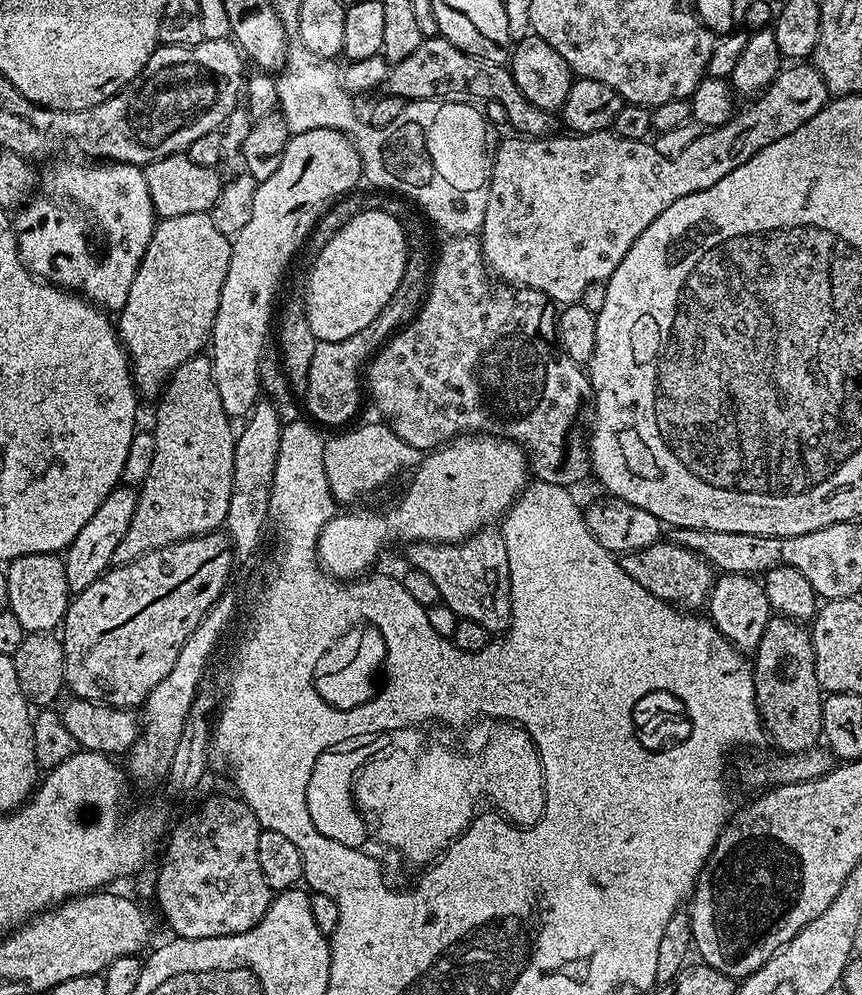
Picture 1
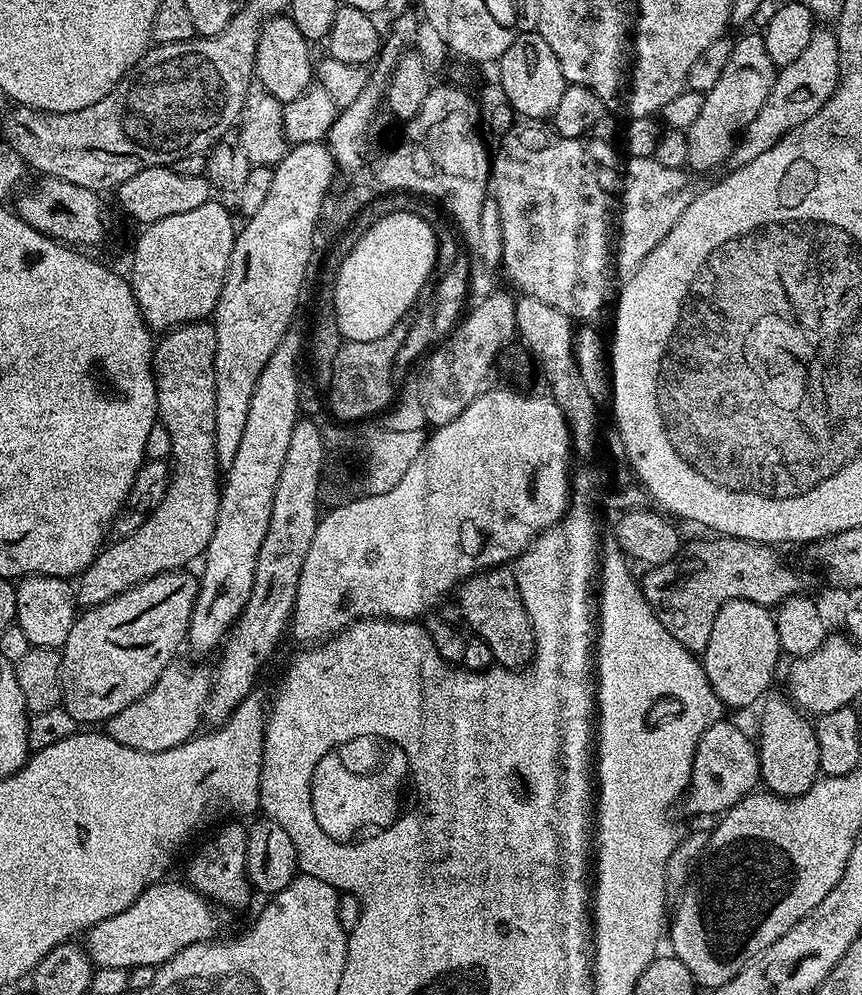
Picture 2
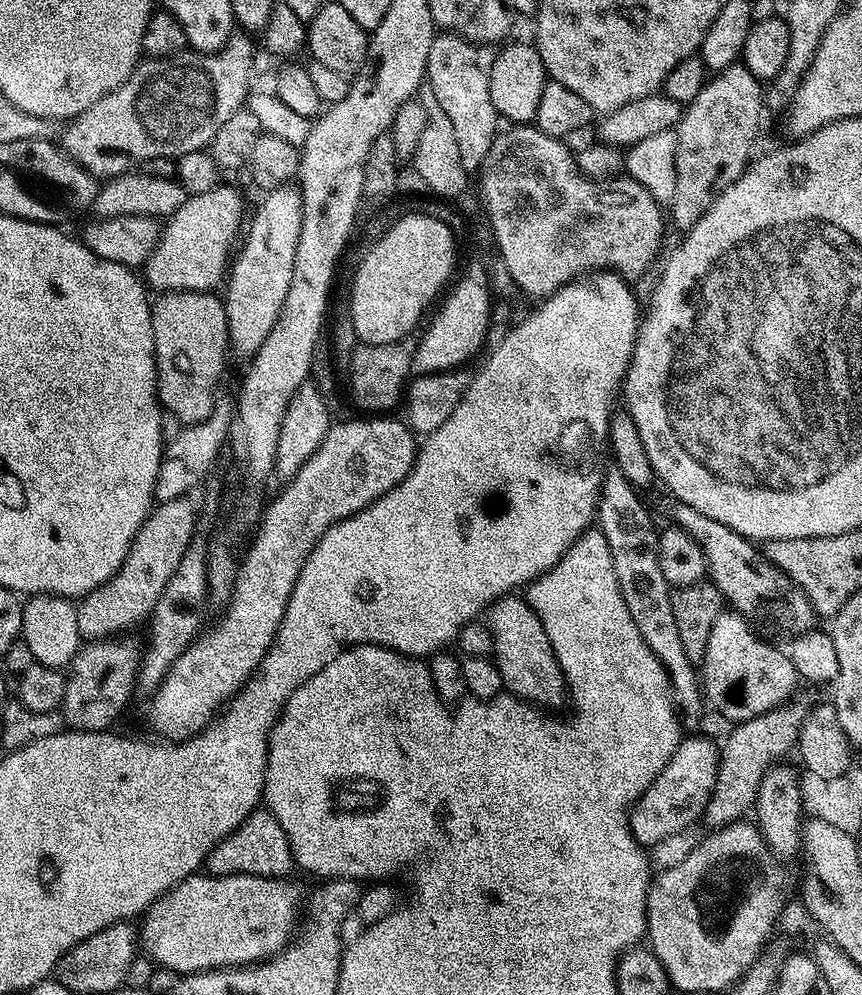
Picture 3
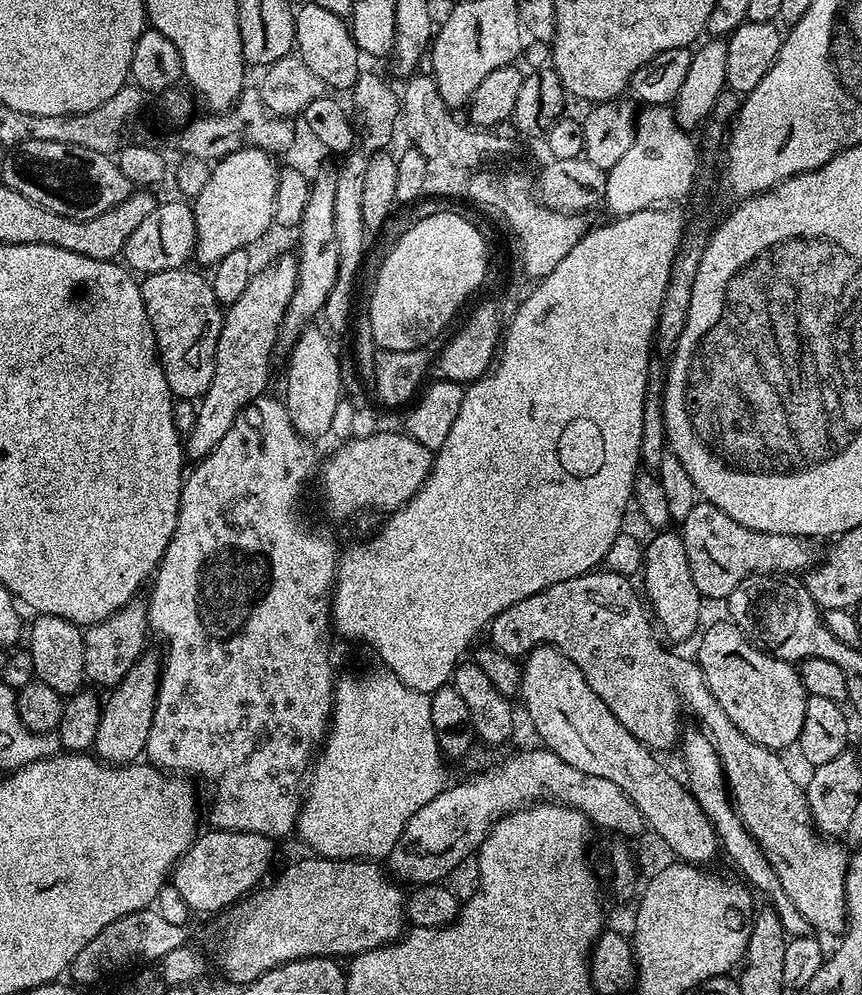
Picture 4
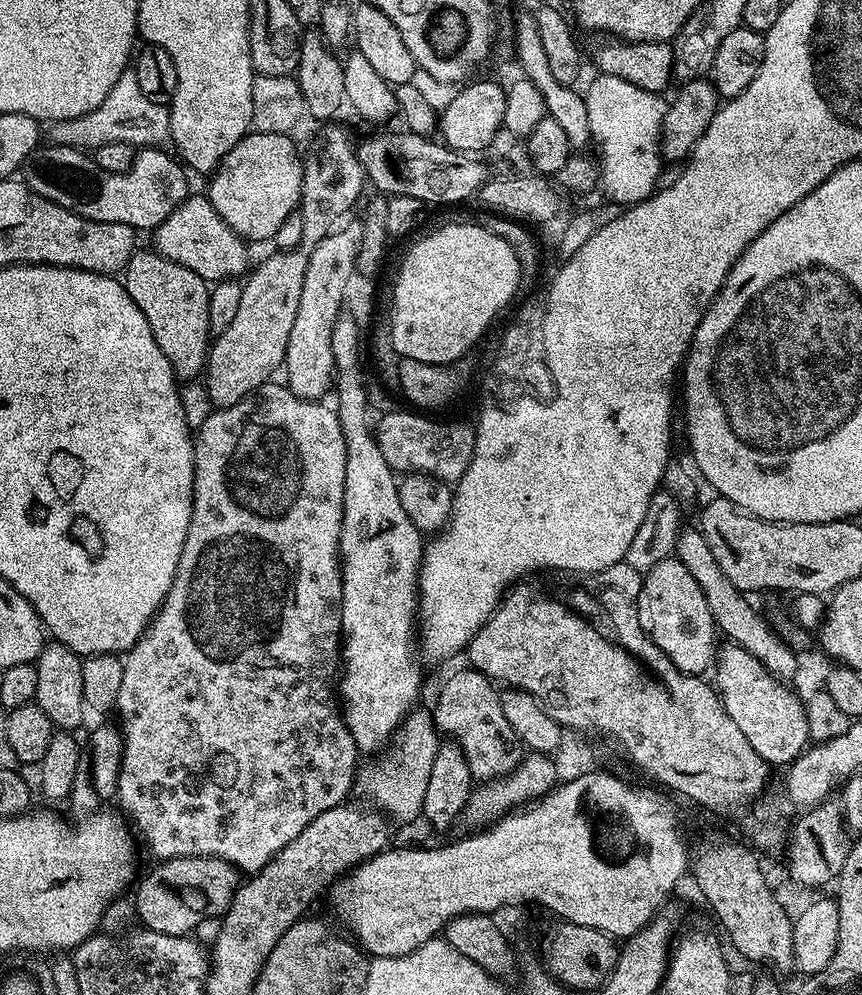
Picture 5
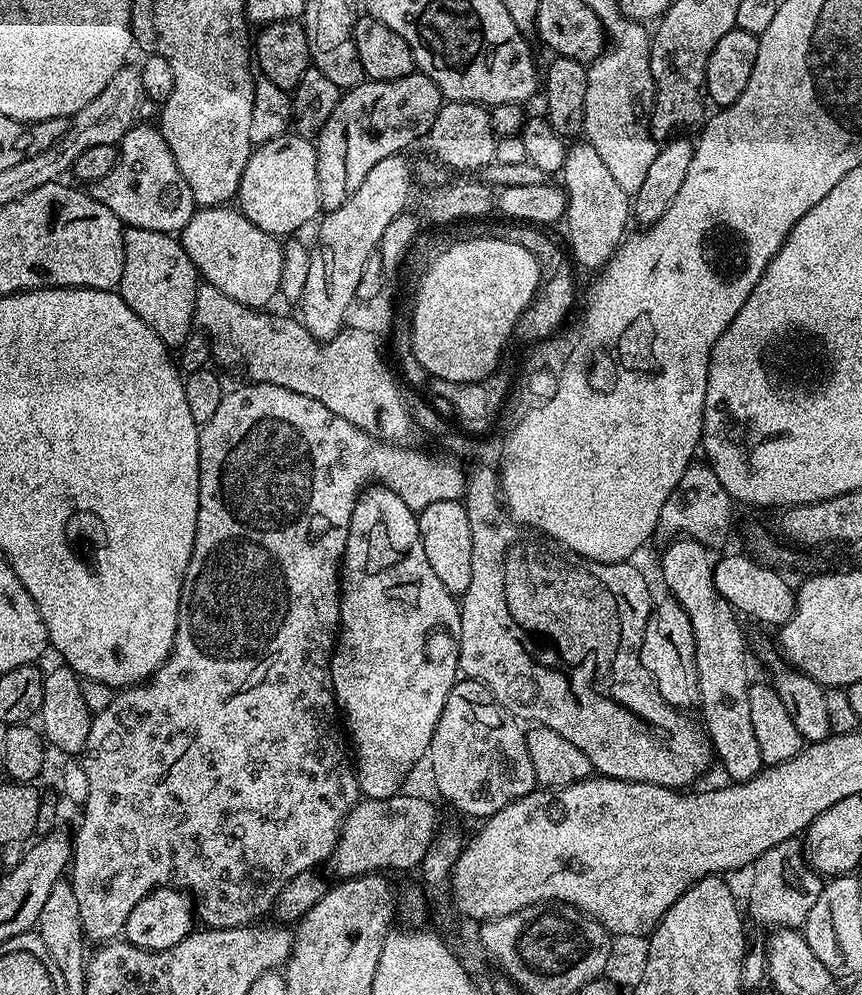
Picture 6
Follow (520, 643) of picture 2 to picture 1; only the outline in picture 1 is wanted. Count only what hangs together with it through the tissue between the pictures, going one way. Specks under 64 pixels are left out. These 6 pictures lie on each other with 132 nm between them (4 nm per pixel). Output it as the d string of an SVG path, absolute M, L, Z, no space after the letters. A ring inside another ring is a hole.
M482 528L463 542L437 544L412 542L407 545L408 564L422 570L438 586L440 599L461 620L486 626L489 634L502 634L512 621L509 555L501 529Z

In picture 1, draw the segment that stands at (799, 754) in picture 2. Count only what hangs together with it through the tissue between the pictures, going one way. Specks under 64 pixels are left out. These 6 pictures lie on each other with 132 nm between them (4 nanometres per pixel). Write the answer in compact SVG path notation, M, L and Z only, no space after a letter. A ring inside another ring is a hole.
M773 615L766 622L766 630L762 630L762 638L756 647L752 677L756 705L760 708L760 722L767 739L772 739L781 753L817 747L822 740L824 696L814 670L811 631L799 620Z

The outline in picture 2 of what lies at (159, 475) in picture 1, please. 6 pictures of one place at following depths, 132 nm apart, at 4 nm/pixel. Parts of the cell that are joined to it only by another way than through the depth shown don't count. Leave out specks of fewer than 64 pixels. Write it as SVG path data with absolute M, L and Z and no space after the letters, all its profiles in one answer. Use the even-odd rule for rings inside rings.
M212 322L181 324L179 328L165 331L159 337L152 354L152 367L156 373L156 410L159 423L166 426L172 443L170 457L170 479L168 489L158 502L158 510L134 530L134 534L113 539L103 550L97 552L90 566L85 568L75 585L76 602L81 609L97 608L110 602L118 594L146 582L163 572L174 572L188 566L191 560L199 561L208 549L214 526L218 522L220 493L222 491L222 469L216 460L214 448L214 410L216 409L216 387L214 358L216 357L216 325Z

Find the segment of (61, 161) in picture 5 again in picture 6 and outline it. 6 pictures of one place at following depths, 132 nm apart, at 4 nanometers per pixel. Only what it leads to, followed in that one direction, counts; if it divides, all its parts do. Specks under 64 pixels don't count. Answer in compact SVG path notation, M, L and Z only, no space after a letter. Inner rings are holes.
M143 122L137 123L120 139L114 170L110 170L106 178L91 185L90 195L98 202L110 206L121 224L127 227L169 234L183 232L186 222L190 222L192 213L198 207L159 127L152 125L151 128Z

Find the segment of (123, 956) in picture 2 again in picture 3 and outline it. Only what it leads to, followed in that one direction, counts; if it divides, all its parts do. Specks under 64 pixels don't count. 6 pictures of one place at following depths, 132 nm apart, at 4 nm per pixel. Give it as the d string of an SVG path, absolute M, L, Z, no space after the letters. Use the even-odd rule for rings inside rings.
M193 874L182 882L178 882L163 892L158 899L153 902L146 915L143 917L144 930L139 933L138 940L142 945L143 951L149 960L155 962L161 968L169 968L177 974L191 974L194 972L210 972L214 968L243 968L250 964L259 964L272 956L277 956L284 948L292 943L298 932L296 919L302 916L302 896L300 900L300 888L296 884L291 884L291 879L281 878L262 878L254 874L230 874L229 876L214 876L211 874Z

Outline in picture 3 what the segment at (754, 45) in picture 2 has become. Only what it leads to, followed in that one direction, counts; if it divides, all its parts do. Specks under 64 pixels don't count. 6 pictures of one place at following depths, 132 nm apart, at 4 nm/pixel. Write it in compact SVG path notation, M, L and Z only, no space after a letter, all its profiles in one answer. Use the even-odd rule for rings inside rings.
M737 62L726 70L715 73L705 80L698 98L690 102L683 109L680 123L676 125L676 182L674 184L674 198L670 205L670 220L676 223L680 234L686 234L714 206L714 202L723 194L729 186L744 172L748 171L748 165L753 159L752 143L760 132L760 119L766 113L766 88L762 81L743 62Z

